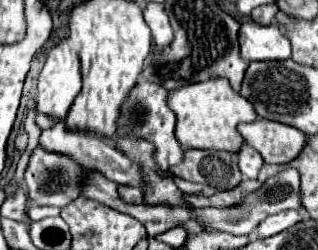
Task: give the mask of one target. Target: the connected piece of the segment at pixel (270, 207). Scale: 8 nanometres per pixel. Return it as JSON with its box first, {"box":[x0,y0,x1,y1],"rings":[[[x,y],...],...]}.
{"box":[194,168,302,234],"rings":[[[294,168],[278,172],[276,176],[268,178],[258,190],[246,194],[238,204],[226,208],[194,208],[194,214],[202,218],[202,226],[212,230],[222,230],[230,234],[250,234],[266,216],[278,214],[284,210],[302,210],[302,196],[300,196],[300,174]]]}

